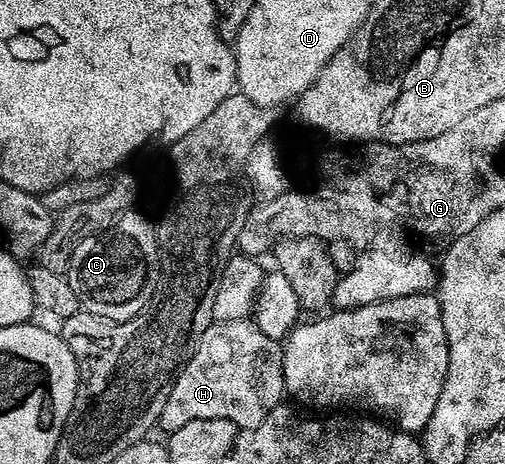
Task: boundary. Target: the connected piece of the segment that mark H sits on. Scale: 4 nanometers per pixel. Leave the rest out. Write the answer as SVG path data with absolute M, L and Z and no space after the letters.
M251 318L212 322L205 334L201 334L199 345L181 370L177 382L173 382L173 390L169 390L169 402L165 402L165 410L161 410L158 427L170 434L181 430L185 422L193 422L197 418L225 418L233 422L236 429L255 428L281 403L284 396L283 350L280 341L269 338Z

